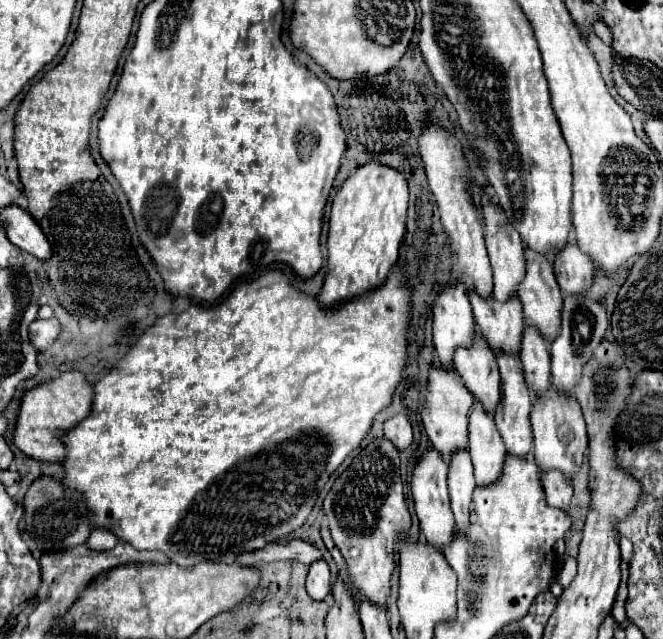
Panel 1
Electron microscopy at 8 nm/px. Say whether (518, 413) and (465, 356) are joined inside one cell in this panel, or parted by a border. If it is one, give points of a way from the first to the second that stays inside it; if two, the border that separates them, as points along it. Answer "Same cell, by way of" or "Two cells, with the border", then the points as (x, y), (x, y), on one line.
Two cells, with the border (493, 414), (495, 413), (495, 410), (499, 407), (501, 399), (501, 379), (496, 359), (496, 349)

